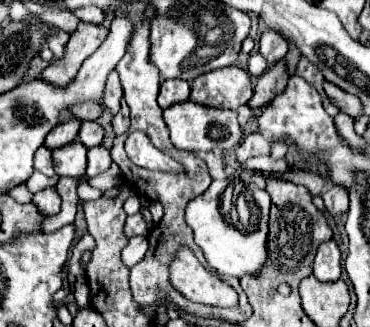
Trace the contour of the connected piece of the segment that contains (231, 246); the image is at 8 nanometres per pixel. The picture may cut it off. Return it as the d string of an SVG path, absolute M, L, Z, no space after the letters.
M231 178L221 180L221 182L213 182L209 186L209 190L197 198L193 198L187 204L187 214L185 220L187 224L193 228L195 232L195 242L199 244L199 248L203 250L209 266L213 270L217 270L219 274L225 276L235 276L235 278L243 278L247 274L257 274L265 262L267 262L267 234L269 234L268 220L271 206L271 198L266 190L258 188L254 183L247 185L247 189L253 195L254 201L260 210L260 219L255 232L249 234L241 234L237 228L233 228L219 212L219 202L221 202L221 194L223 190L232 182Z

